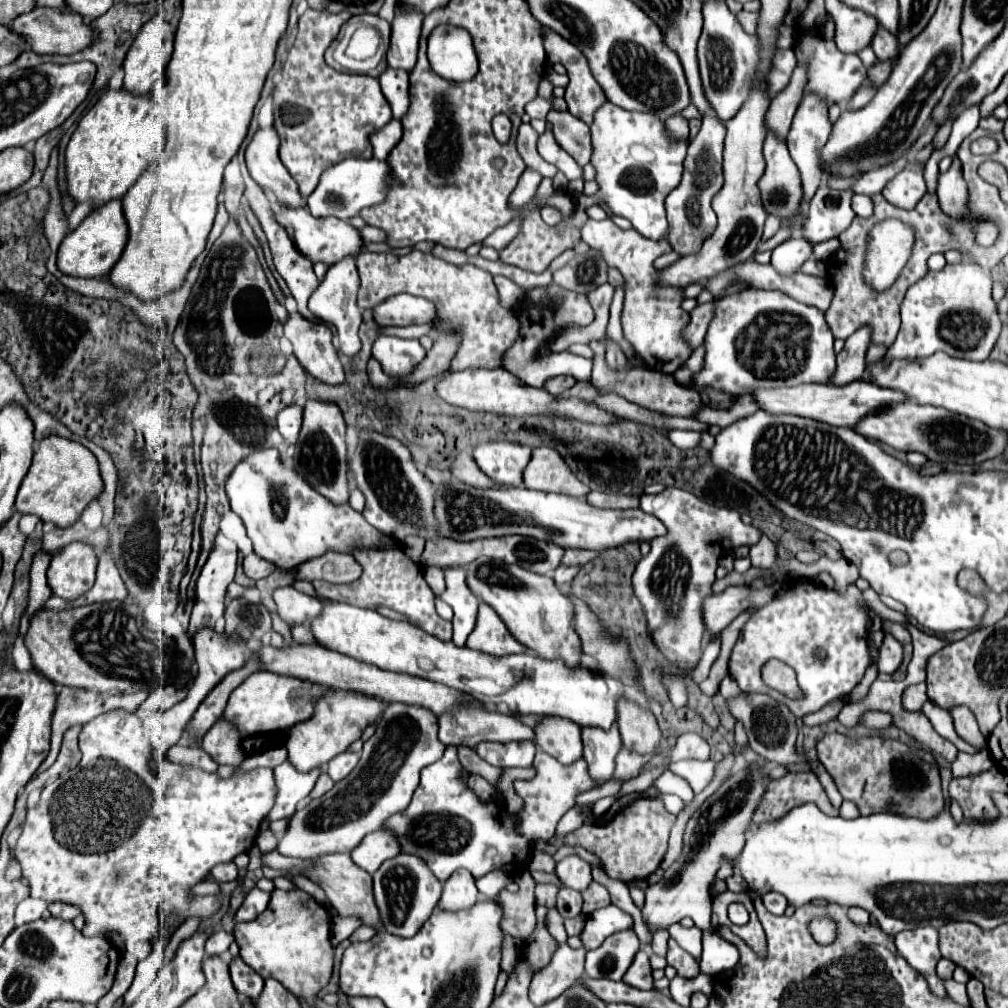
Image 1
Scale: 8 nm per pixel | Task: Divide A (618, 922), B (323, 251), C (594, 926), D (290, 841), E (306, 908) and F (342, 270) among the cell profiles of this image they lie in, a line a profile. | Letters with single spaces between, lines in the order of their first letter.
A C
B
D
E
F

